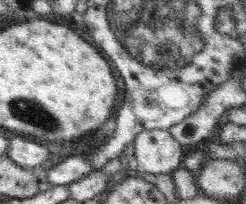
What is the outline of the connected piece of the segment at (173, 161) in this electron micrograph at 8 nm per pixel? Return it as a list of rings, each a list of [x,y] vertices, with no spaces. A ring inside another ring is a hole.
[[[168,130],[141,131],[133,140],[139,169],[149,174],[170,175],[183,165],[184,149]]]

